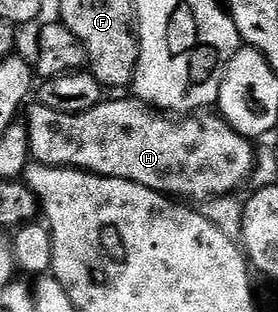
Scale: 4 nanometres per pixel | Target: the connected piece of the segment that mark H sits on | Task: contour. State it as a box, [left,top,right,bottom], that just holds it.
[30,97,254,201]

